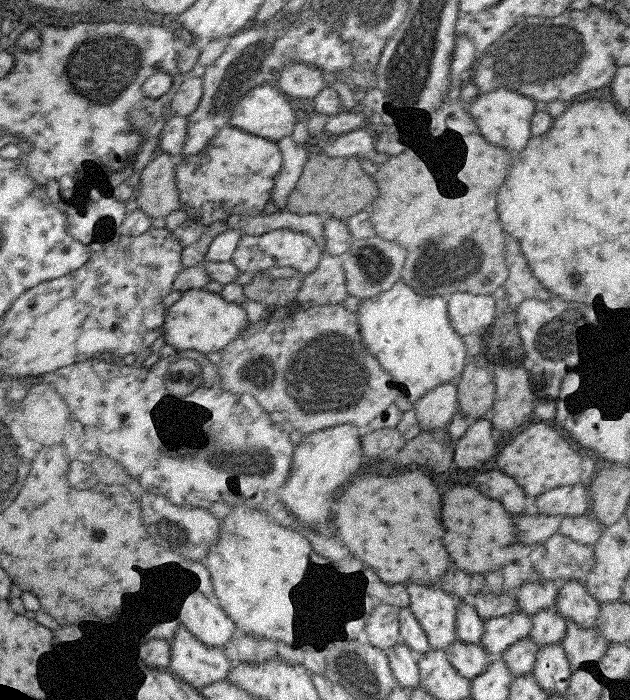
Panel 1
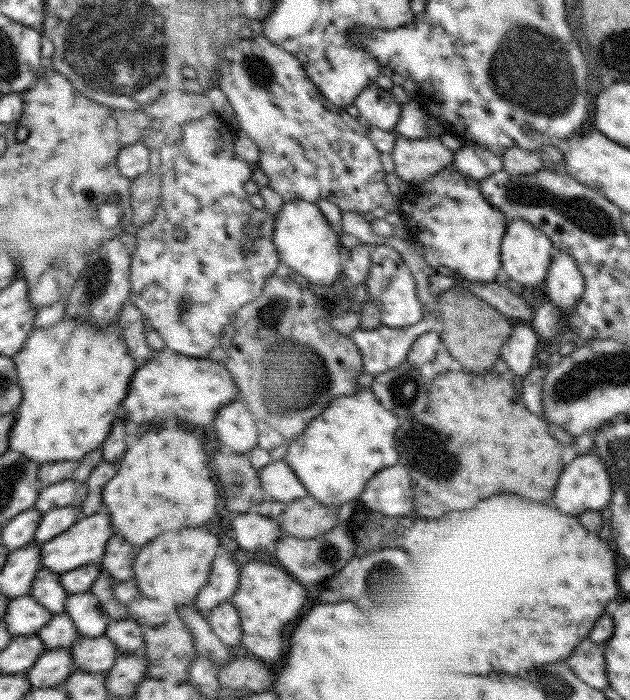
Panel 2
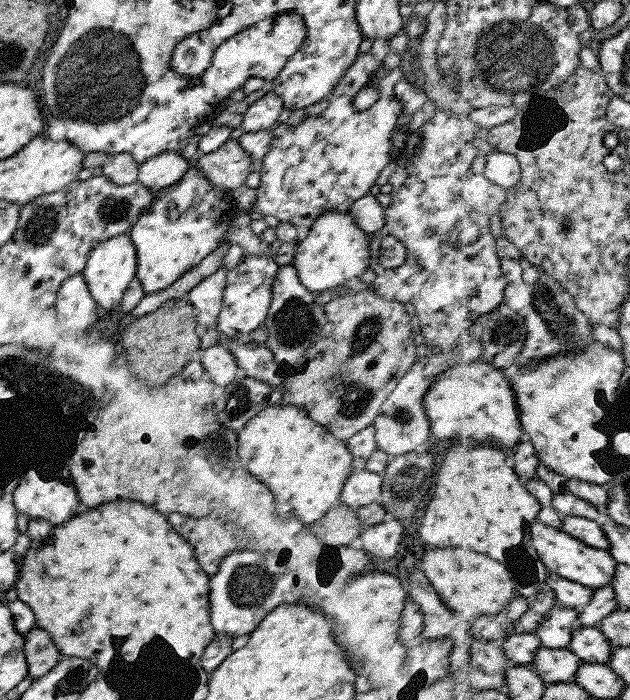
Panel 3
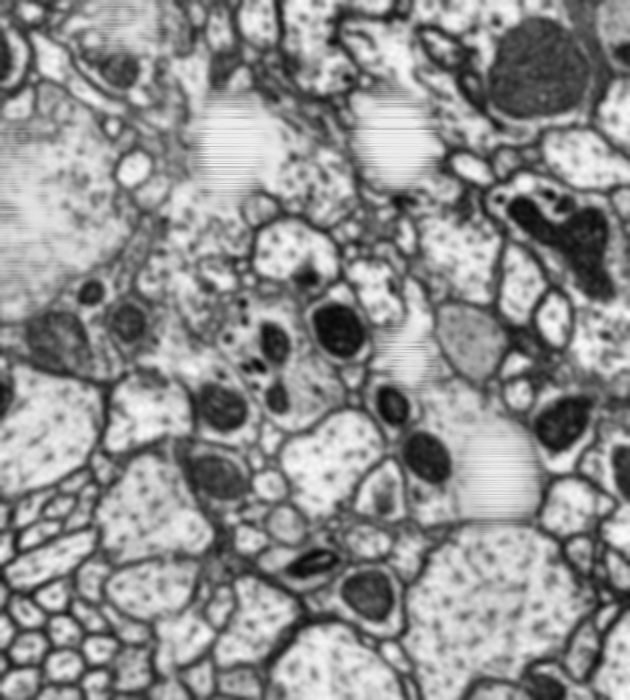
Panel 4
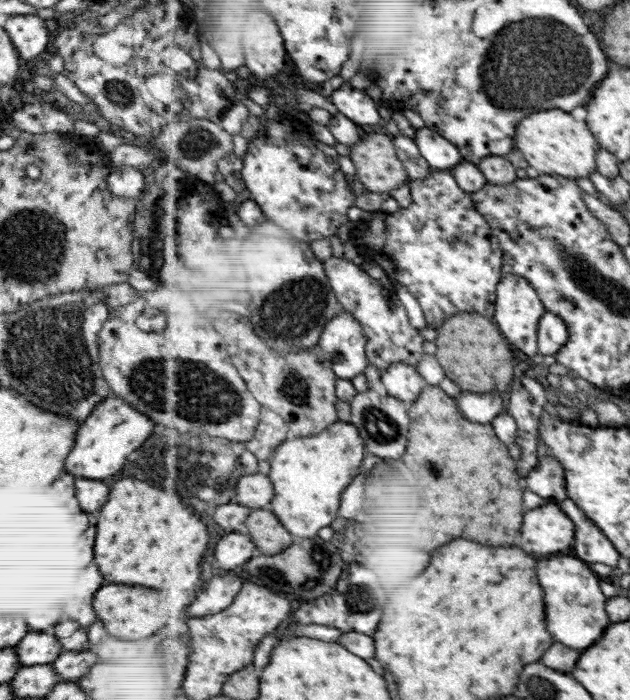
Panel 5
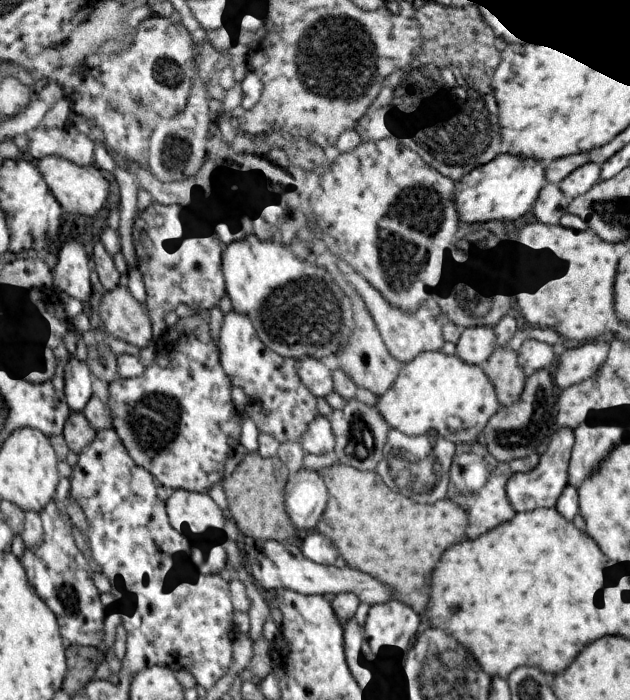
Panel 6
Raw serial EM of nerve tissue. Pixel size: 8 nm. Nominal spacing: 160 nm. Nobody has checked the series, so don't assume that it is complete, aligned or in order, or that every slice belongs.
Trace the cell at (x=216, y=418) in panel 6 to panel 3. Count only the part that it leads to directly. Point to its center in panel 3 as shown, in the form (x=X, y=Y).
(x=184, y=222)

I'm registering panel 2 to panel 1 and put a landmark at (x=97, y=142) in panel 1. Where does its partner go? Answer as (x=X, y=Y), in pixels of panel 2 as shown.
(x=459, y=85)

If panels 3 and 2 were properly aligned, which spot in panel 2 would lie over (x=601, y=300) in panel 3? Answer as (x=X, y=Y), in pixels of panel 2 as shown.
(x=33, y=295)

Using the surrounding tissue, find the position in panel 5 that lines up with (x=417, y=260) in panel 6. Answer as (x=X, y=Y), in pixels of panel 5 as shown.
(x=191, y=407)

